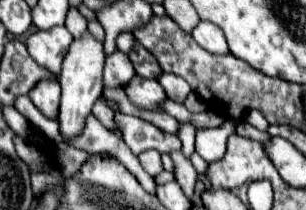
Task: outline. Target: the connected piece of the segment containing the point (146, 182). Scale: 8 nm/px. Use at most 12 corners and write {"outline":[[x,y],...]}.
{"outline":[[93,114],[75,148],[113,152],[139,184],[155,194],[155,180],[143,172],[121,136],[109,132]]}

